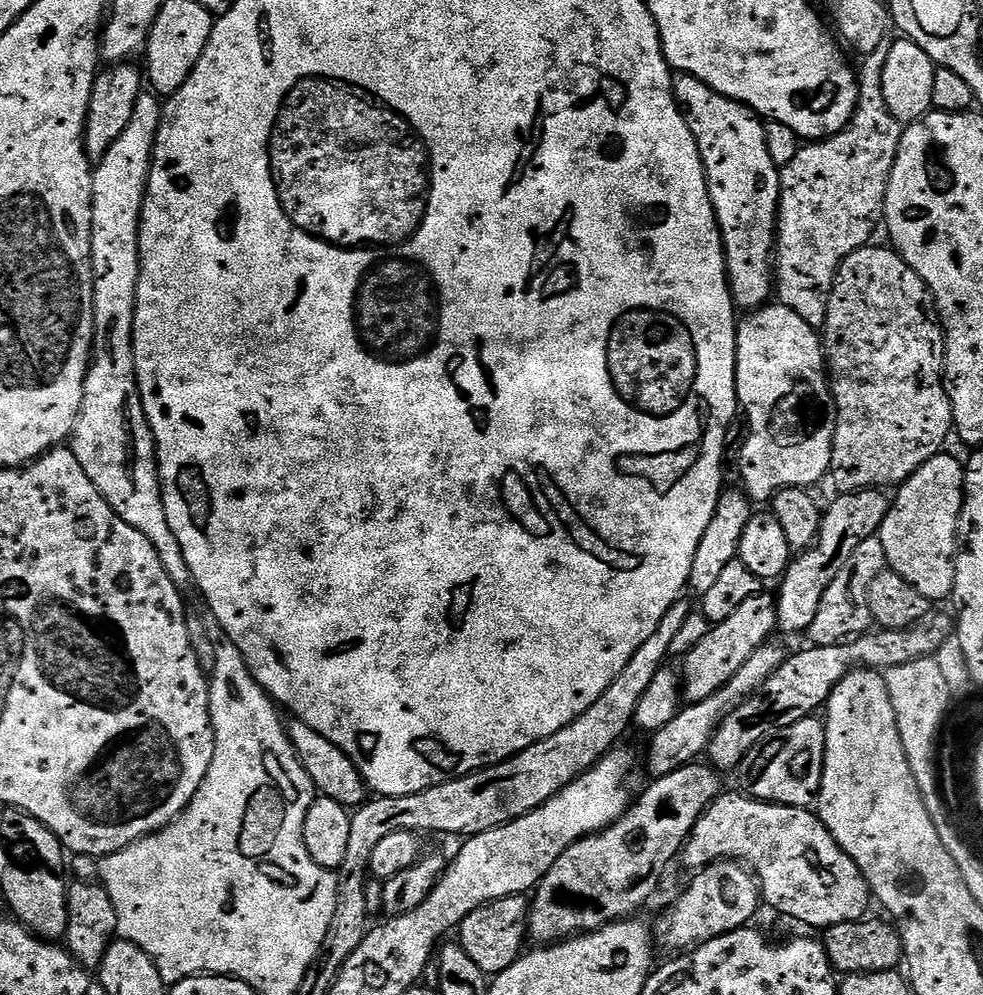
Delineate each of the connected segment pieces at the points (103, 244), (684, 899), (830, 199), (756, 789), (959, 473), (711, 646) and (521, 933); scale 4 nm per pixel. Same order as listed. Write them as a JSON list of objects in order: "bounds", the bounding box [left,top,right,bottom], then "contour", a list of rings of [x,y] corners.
[{"bounds":[70,90,193,590],"contour":[[[148,90],[141,91],[126,130],[122,130],[118,142],[110,146],[110,150],[98,161],[92,173],[92,269],[96,340],[92,343],[92,363],[88,366],[88,377],[84,380],[84,401],[76,425],[72,427],[70,447],[78,462],[82,462],[82,470],[86,470],[90,482],[94,482],[94,486],[114,510],[114,514],[118,514],[122,522],[134,526],[134,530],[150,538],[154,550],[158,550],[158,558],[162,558],[162,566],[166,566],[177,588],[184,590],[187,589],[187,584],[193,583],[193,579],[186,566],[182,546],[178,546],[178,538],[174,538],[174,530],[170,530],[170,522],[166,522],[164,496],[160,493],[160,474],[156,462],[156,439],[152,436],[140,401],[132,349],[136,291],[140,277],[140,211],[144,208],[148,175],[152,169],[152,148],[156,145],[163,113],[161,97]]]},{"bounds":[658,860,762,954],"contour":[[[717,860],[695,873],[692,885],[676,900],[668,917],[658,928],[658,940],[669,948],[669,953],[683,954],[698,944],[705,944],[727,932],[751,925],[756,911],[762,908],[760,882],[743,863]]]},{"bounds":[774,39,902,330],"contour":[[[884,39],[878,42],[869,56],[863,57],[858,64],[858,83],[860,85],[860,100],[856,103],[856,113],[852,116],[852,120],[848,123],[844,131],[839,132],[836,136],[830,136],[827,140],[817,140],[815,142],[805,143],[799,150],[798,154],[794,154],[794,162],[790,162],[785,168],[780,169],[780,215],[776,222],[776,247],[774,249],[774,292],[778,297],[779,303],[784,304],[790,310],[794,310],[794,314],[798,314],[808,323],[809,326],[817,330],[823,329],[826,322],[826,310],[828,309],[828,299],[832,293],[832,283],[836,281],[836,272],[840,268],[840,264],[850,254],[854,254],[860,248],[865,247],[869,243],[868,240],[876,232],[876,227],[881,227],[884,219],[884,199],[886,198],[886,190],[890,182],[890,174],[894,170],[894,162],[898,154],[898,146],[900,145],[900,133],[902,126],[898,122],[898,118],[894,118],[890,114],[890,106],[886,106],[886,94],[882,94],[882,74],[886,70],[886,58],[890,58],[890,50],[893,41]]]},{"bounds":[738,718,825,808],"contour":[[[809,718],[794,722],[794,726],[779,728],[766,739],[759,740],[740,761],[738,772],[744,775],[743,787],[750,790],[757,800],[766,800],[770,804],[789,804],[792,808],[808,808],[811,800],[813,803],[817,799],[824,777],[825,750],[823,719]]]},{"bounds":[879,454,965,602],"contour":[[[941,454],[930,458],[916,471],[909,480],[895,489],[894,499],[889,503],[888,513],[879,530],[882,547],[886,549],[888,568],[896,572],[918,594],[922,594],[930,602],[944,600],[956,591],[956,553],[960,535],[960,511],[964,505],[964,473],[965,465],[960,464],[952,456]]]},{"bounds":[683,594,776,704],"contour":[[[761,594],[746,598],[746,602],[742,602],[742,606],[738,606],[738,610],[734,610],[734,614],[726,618],[726,622],[711,625],[706,638],[702,638],[702,642],[698,642],[698,646],[694,646],[694,650],[690,650],[688,655],[683,657],[683,699],[697,704],[713,696],[719,688],[726,686],[726,682],[730,682],[730,678],[734,678],[734,674],[738,674],[738,670],[742,670],[746,658],[750,658],[754,650],[769,643],[771,636],[768,635],[776,629],[775,595]]]},{"bounds":[458,895,530,974],"contour":[[[527,895],[507,896],[476,908],[461,922],[458,943],[474,958],[474,963],[486,974],[506,971],[525,951],[524,940],[529,939],[528,913],[530,900]]]}]

